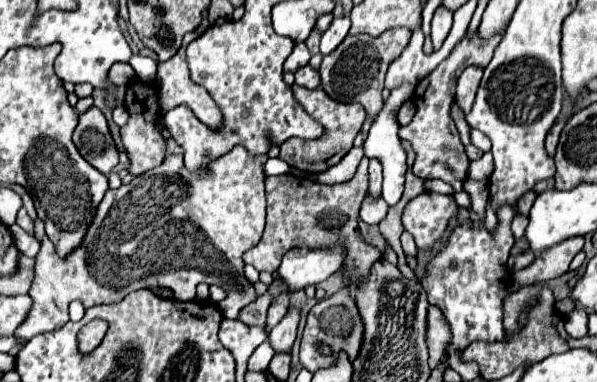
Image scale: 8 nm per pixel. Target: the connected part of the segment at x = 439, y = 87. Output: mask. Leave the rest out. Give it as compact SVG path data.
M474 36L472 40L468 38L460 40L452 50L452 54L444 62L440 62L438 68L432 70L422 82L418 82L414 90L414 104L416 104L414 120L408 126L400 128L400 138L408 140L416 152L416 160L412 168L414 174L420 178L440 178L448 182L456 194L464 190L464 180L470 168L470 158L466 156L464 144L460 142L460 134L450 116L450 104L456 94L456 80L462 74L462 70L470 64L486 66L492 60L494 48L498 46L500 38L502 36L496 36L490 38L488 42L480 42L478 36Z

